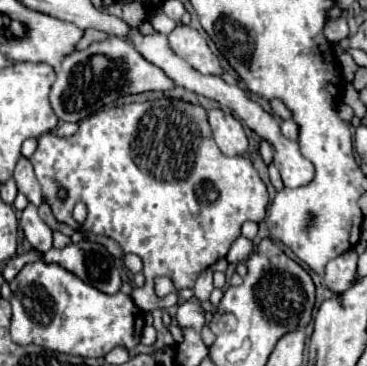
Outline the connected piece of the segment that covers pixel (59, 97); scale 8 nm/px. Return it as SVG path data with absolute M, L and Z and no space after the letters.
M119 37L91 43L83 51L73 51L65 57L57 79L51 87L49 101L59 121L79 123L89 115L101 111L105 105L117 101L121 95L137 95L145 91L171 91L175 83L153 63L143 59L131 43Z

